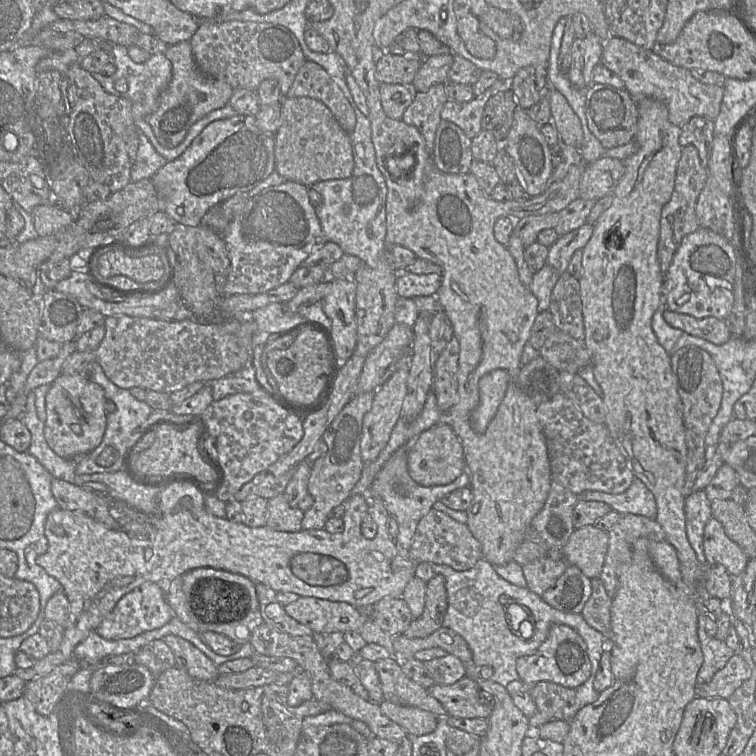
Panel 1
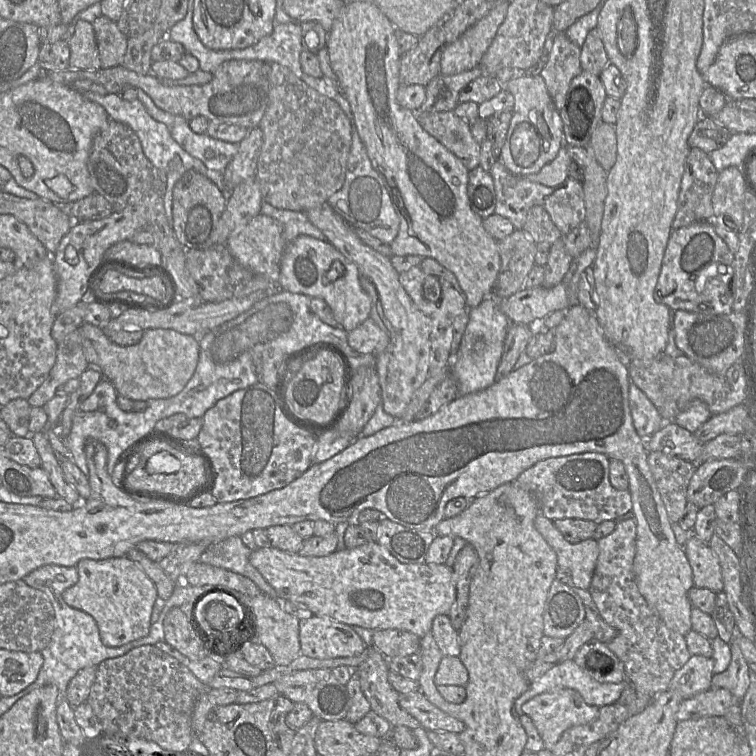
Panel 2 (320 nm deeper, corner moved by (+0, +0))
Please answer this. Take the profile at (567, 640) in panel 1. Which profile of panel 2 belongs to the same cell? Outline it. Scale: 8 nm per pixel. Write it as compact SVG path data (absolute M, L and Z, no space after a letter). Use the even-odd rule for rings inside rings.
M570 688L555 689L539 694L522 705L522 711L533 721L544 747L552 751L563 732L573 726L585 725L593 722L599 715L599 708L588 705L580 693Z

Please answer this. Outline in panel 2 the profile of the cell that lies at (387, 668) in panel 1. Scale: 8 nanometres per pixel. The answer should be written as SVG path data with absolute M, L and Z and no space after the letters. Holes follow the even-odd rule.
M369 647L367 658L355 671L371 710L386 719L392 728L406 726L414 730L421 727L414 717L400 707L398 703L400 693L388 681L387 658L376 648Z

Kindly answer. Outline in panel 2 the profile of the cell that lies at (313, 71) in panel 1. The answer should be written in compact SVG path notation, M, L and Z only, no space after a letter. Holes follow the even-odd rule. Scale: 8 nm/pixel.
M279 63L268 65L268 106L259 123L263 144L258 161L256 179L263 201L275 208L308 211L324 203L344 184L347 160L352 142L352 121L337 102L318 93Z

